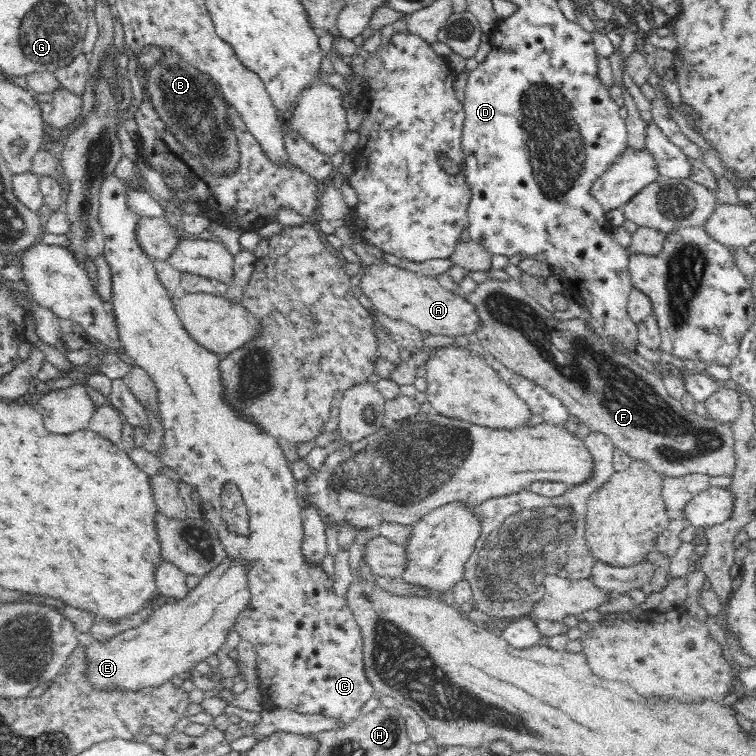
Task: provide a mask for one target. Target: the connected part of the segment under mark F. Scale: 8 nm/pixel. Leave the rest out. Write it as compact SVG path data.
M489 279L478 284L467 299L476 305L480 315L482 328L476 335L486 353L492 354L506 367L558 397L569 412L592 432L608 435L617 448L624 450L634 460L647 462L662 476L681 477L692 473L709 477L734 476L735 440L730 425L685 410L679 400L668 394L661 373L649 373L627 356L614 353L612 345L591 332L582 316L565 322L554 319L549 310L529 296L514 280Z

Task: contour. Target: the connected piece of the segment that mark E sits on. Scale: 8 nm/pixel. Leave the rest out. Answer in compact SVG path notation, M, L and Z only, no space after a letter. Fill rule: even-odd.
M226 558L222 566L204 576L200 584L188 592L188 598L159 604L140 626L126 629L110 640L90 642L83 648L87 660L87 681L100 692L138 692L165 686L166 682L171 682L176 676L188 677L194 666L203 665L208 656L220 649L228 633L234 629L238 613L248 604L246 569L245 562Z

